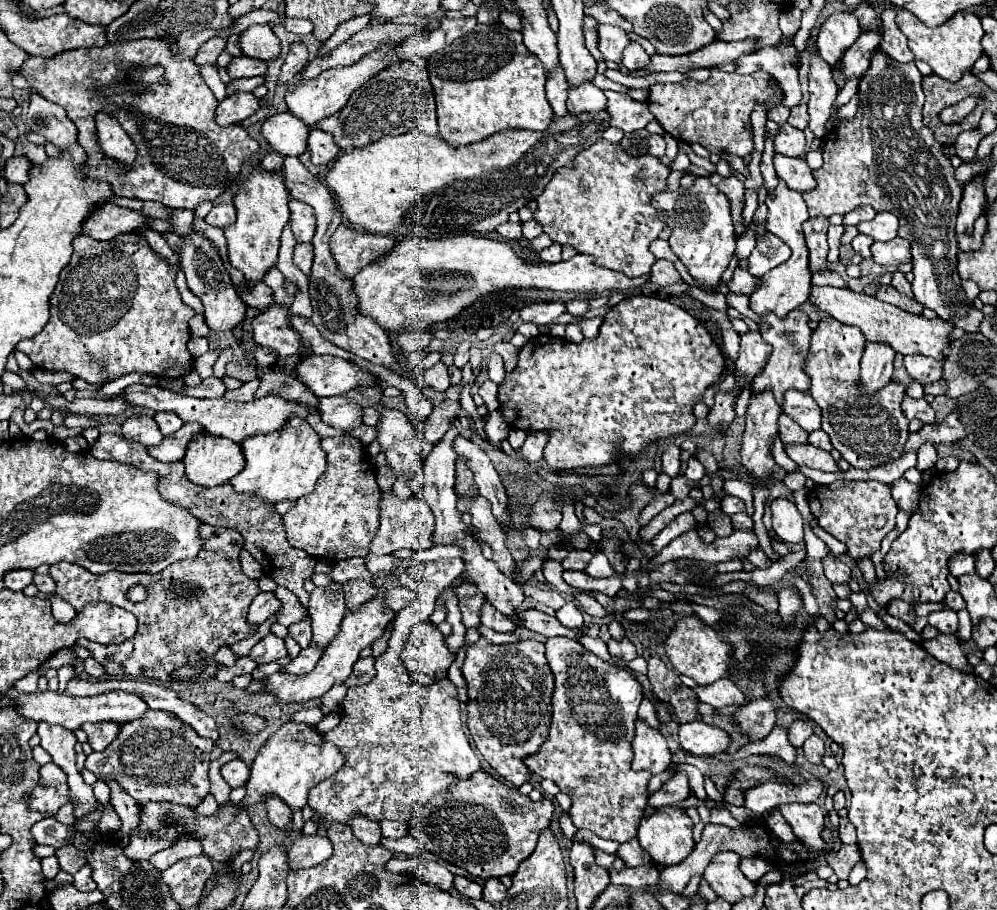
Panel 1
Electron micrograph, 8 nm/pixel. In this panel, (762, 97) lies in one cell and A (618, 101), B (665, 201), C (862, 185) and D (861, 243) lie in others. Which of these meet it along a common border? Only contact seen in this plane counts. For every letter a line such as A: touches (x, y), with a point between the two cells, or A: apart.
A: touches (650, 109)
B: apart
C: apart
D: apart

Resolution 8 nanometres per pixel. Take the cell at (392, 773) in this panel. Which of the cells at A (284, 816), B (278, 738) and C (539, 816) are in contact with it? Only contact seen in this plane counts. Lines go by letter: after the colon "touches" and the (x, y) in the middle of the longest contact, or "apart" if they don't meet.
A: apart
B: touches (335, 772)
C: touches (441, 793)

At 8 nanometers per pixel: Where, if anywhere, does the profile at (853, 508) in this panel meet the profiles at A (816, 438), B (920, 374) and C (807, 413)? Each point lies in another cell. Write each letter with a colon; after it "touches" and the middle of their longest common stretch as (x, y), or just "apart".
A: apart
B: apart
C: apart

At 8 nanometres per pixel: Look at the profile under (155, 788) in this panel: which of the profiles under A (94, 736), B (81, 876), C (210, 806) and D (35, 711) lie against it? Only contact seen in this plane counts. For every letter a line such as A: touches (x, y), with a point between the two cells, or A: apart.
A: touches (111, 742)
B: apart
C: touches (202, 800)
D: touches (136, 719)

